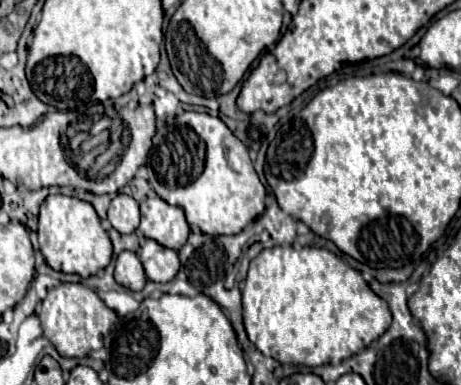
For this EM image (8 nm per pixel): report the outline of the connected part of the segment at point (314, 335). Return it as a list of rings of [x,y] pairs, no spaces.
[[[273,246],[253,258],[242,289],[242,309],[247,336],[261,354],[275,358],[281,364],[303,364],[311,368],[339,364],[377,340],[391,324],[387,302],[369,288],[363,276],[333,252],[313,246],[301,250]]]

